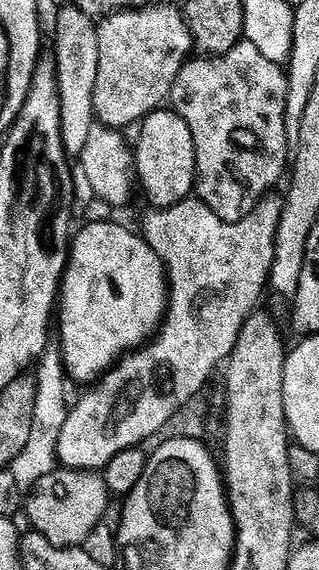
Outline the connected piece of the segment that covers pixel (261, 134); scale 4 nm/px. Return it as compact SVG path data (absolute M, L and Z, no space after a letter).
M245 39L224 55L206 55L201 59L203 61L191 59L186 62L172 87L169 104L173 112L188 123L188 131L192 131L198 168L197 200L203 201L222 221L235 222L250 214L273 190L270 188L281 179L282 172L283 177L287 172L292 157L292 138L286 130L289 79L283 66L267 59L259 48Z

